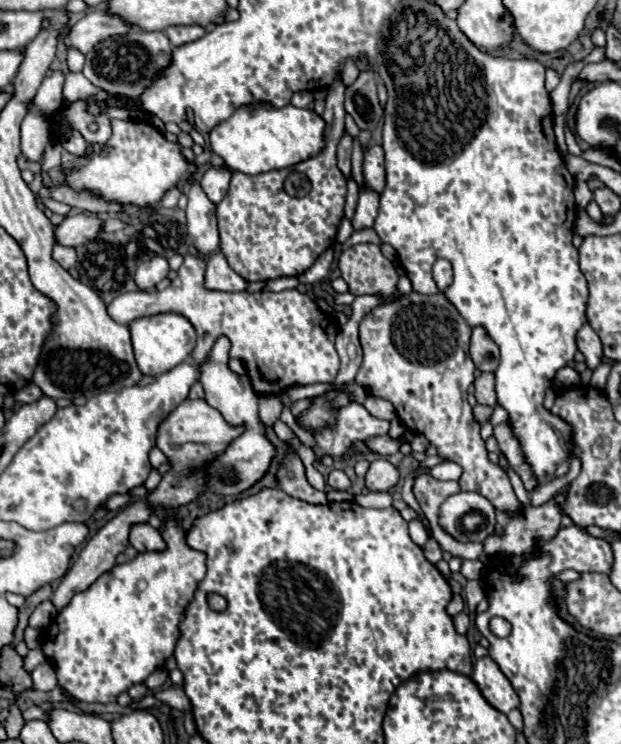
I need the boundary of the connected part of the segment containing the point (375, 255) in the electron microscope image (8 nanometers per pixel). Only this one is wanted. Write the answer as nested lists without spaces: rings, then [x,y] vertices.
[[[366,243],[344,249],[338,259],[338,267],[352,295],[378,293],[390,297],[396,291],[398,273],[382,255],[378,245]]]

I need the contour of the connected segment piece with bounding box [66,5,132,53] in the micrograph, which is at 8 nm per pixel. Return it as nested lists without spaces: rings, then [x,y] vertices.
[[[106,5],[98,9],[90,9],[84,19],[80,19],[76,25],[72,25],[70,33],[66,35],[66,45],[76,47],[82,53],[88,53],[96,43],[104,41],[112,35],[126,35],[132,29],[132,25],[120,15],[112,15],[106,11]]]

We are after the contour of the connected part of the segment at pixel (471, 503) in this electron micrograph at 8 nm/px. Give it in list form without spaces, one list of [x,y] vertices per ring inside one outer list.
[[[458,493],[440,507],[440,525],[458,541],[484,541],[494,533],[496,509],[480,493]]]

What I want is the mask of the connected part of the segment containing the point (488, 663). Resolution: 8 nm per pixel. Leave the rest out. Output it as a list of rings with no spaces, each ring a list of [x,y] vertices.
[[[482,657],[474,665],[472,681],[478,685],[482,697],[498,711],[508,713],[518,707],[518,695],[510,681],[504,677],[500,667],[494,663],[492,657]]]

